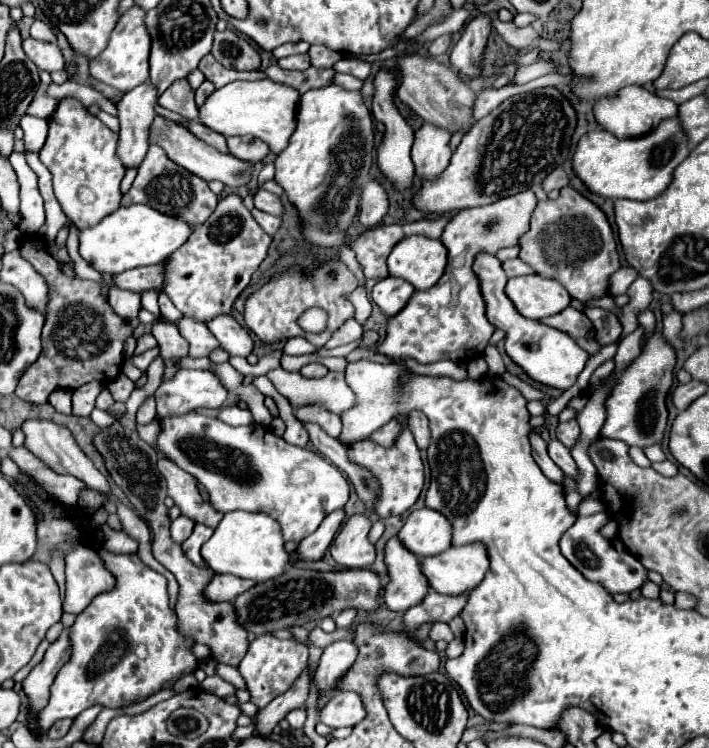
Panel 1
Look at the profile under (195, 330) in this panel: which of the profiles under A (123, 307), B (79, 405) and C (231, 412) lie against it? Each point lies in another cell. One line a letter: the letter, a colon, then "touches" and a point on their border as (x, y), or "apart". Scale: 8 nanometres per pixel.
A: apart
B: apart
C: apart

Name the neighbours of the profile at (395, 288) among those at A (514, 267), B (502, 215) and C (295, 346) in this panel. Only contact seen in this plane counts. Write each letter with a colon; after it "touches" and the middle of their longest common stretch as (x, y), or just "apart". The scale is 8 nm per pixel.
A: apart
B: touches (404, 307)
C: apart

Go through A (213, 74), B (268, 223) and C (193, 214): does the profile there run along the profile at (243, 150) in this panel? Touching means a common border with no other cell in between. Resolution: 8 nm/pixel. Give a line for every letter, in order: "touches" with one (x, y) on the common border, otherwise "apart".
A: apart
B: apart
C: apart

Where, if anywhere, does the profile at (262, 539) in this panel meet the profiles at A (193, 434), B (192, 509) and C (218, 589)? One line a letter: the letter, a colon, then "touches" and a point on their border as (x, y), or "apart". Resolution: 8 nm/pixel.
A: touches (261, 513)
B: touches (219, 522)
C: touches (235, 576)

